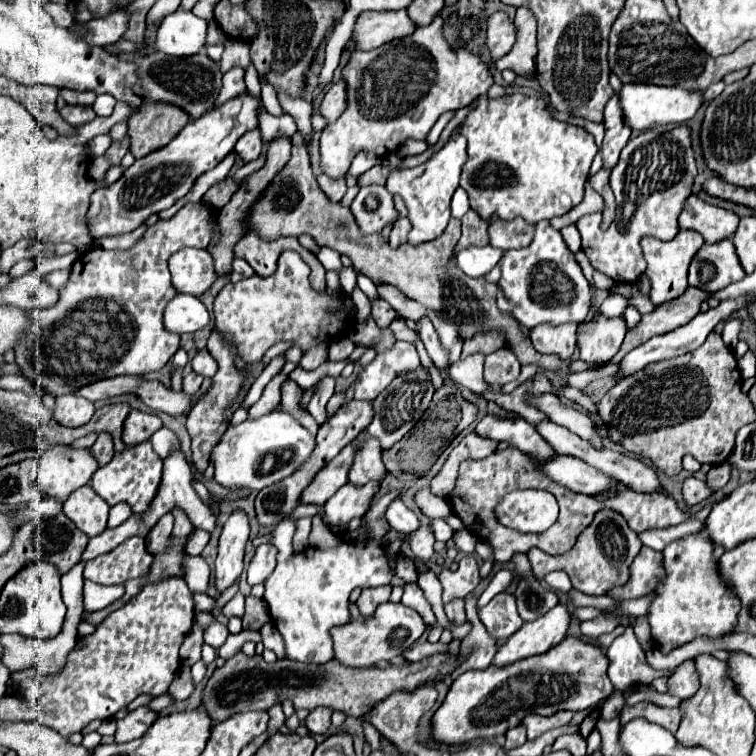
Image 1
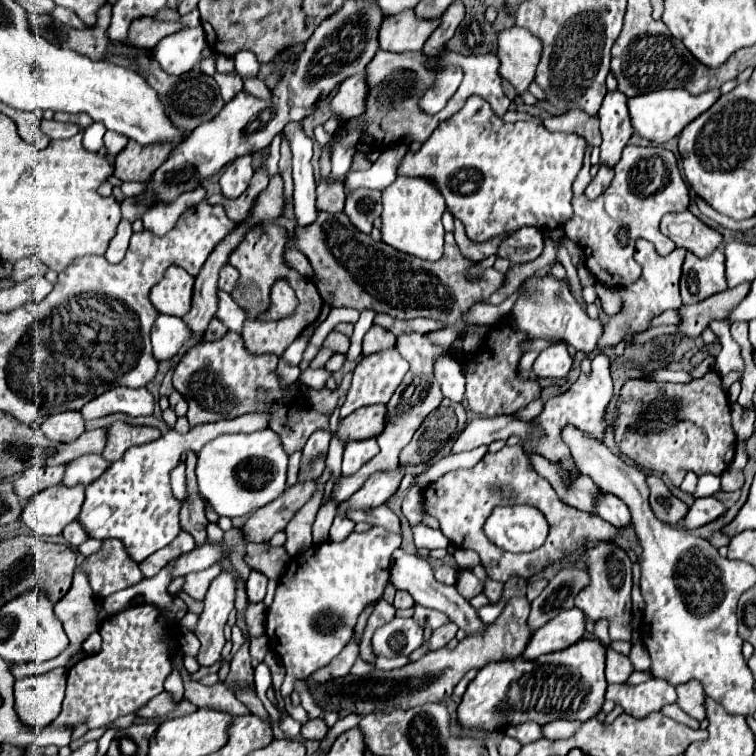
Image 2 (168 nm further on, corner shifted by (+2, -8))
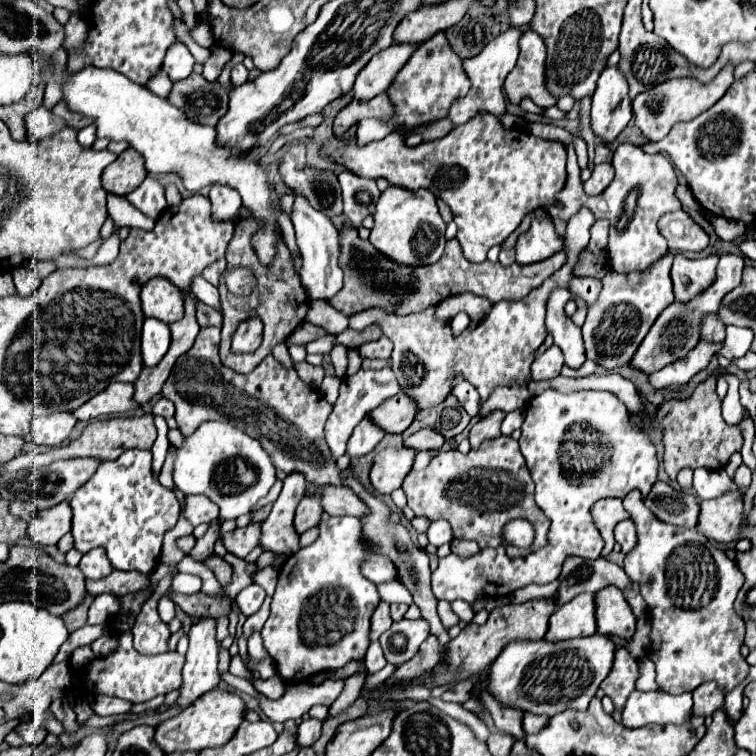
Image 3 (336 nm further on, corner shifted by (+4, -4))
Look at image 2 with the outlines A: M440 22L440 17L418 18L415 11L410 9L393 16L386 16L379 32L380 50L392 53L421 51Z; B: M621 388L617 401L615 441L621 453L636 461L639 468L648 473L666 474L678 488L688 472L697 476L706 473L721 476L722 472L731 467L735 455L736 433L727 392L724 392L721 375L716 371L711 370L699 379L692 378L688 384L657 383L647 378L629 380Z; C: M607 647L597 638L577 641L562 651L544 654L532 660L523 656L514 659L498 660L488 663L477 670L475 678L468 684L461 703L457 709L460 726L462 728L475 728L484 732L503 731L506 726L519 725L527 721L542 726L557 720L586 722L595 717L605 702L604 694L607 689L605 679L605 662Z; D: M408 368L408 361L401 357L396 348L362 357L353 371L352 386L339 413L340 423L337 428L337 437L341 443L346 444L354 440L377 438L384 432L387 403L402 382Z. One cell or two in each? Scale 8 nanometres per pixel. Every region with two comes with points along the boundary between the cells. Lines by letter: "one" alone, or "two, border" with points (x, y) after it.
A: one
B: one
C: one
D: two, border (386, 404), (376, 403), (361, 406), (340, 420)

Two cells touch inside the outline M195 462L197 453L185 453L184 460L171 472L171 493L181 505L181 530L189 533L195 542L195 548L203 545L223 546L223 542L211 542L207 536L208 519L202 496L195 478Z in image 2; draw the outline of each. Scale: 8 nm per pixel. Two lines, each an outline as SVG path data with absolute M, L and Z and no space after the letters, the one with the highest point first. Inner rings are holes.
M190 451L185 453L185 488L188 492L186 502L181 506L180 522L181 530L189 533L195 542L195 548L203 545L223 546L223 542L211 542L207 536L208 519L205 515L205 507L202 496L198 490L198 483L195 478L195 462L197 453Z
M180 460L180 464L171 472L171 493L175 500L183 506L186 502L188 492L185 488L185 462Z

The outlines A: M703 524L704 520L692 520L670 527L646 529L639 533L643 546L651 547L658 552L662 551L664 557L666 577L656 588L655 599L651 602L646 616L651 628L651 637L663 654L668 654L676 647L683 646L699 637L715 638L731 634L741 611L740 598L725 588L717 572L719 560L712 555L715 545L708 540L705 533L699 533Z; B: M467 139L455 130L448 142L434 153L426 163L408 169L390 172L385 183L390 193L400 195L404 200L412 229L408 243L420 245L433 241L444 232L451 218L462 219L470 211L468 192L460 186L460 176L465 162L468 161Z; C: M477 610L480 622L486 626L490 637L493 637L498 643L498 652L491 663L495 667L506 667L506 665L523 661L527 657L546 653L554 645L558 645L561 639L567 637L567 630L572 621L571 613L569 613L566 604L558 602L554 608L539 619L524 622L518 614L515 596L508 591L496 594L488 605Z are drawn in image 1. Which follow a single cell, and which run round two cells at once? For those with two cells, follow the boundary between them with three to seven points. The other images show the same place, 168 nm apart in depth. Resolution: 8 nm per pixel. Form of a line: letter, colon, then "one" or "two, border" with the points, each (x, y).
A: two, border (698, 532), (696, 531), (672, 540), (662, 551)
B: two, border (459, 185), (450, 199), (451, 217)
C: two, border (525, 622), (511, 633), (498, 643)

